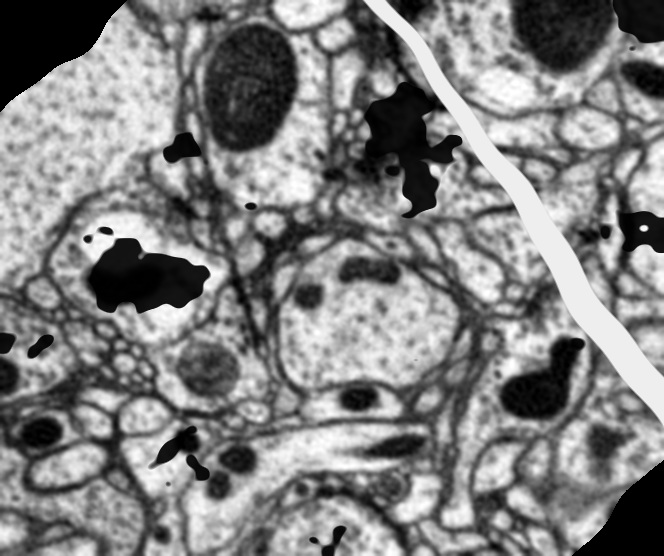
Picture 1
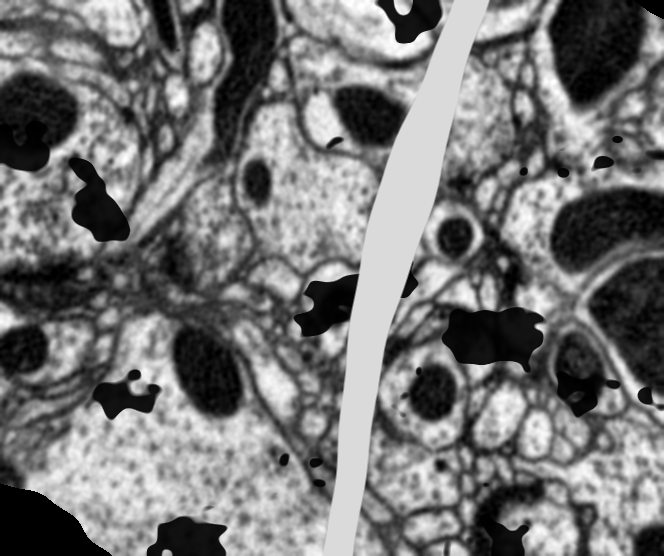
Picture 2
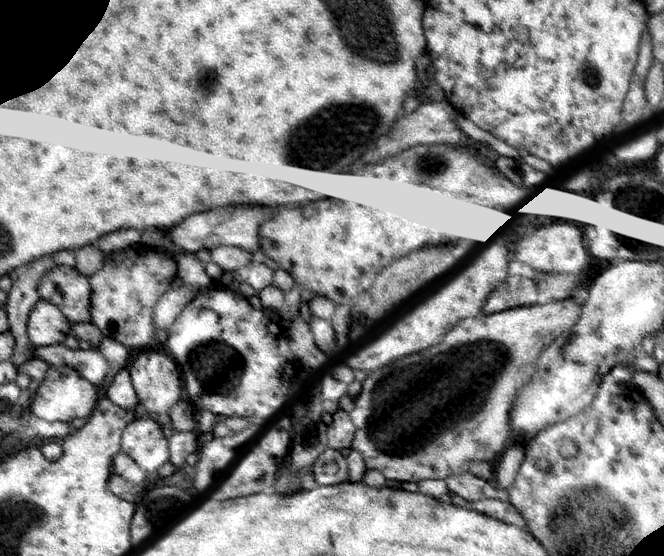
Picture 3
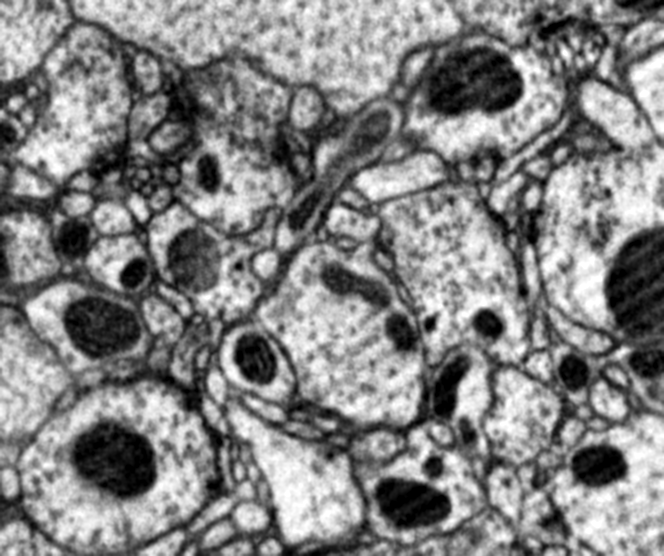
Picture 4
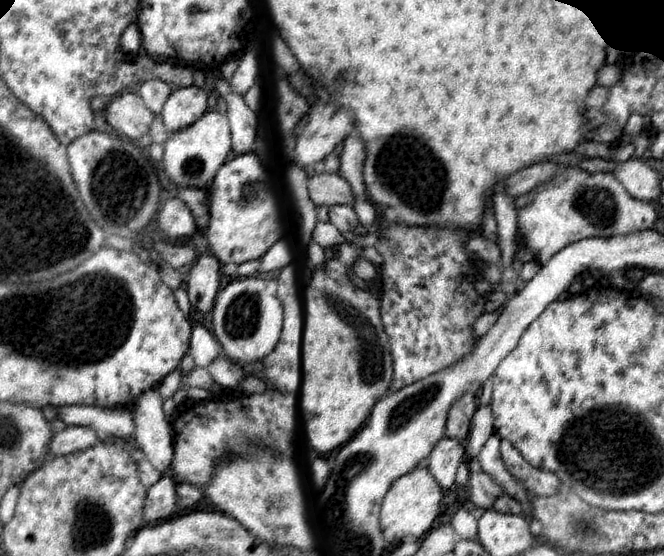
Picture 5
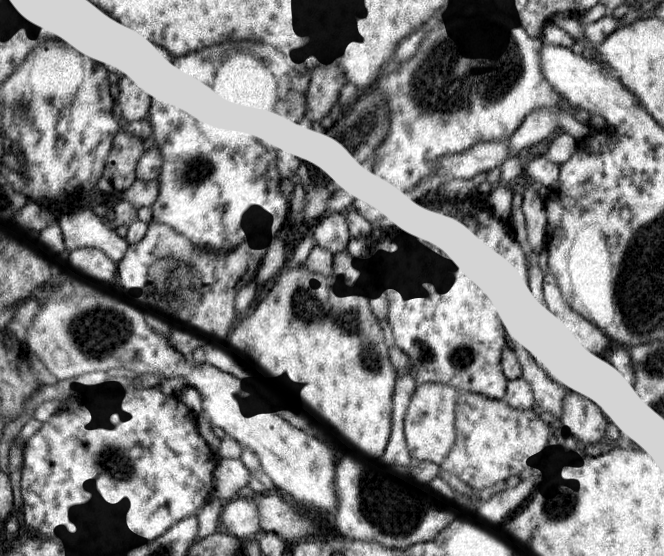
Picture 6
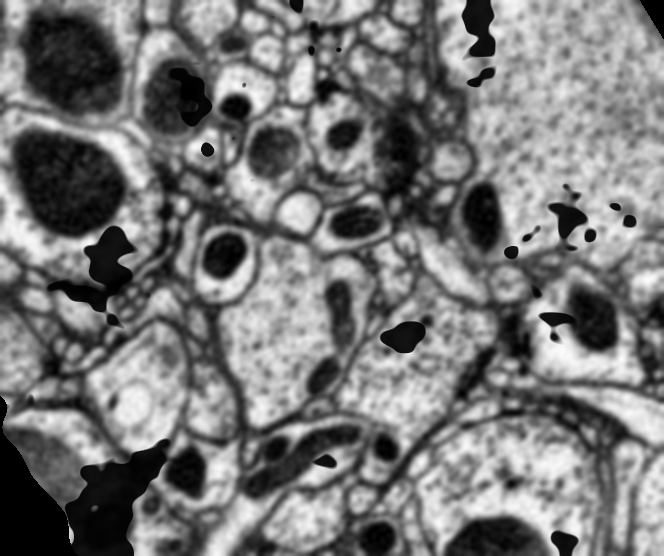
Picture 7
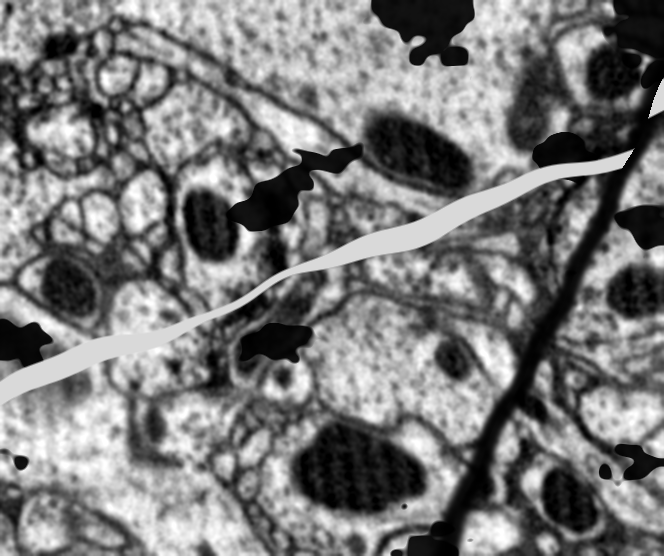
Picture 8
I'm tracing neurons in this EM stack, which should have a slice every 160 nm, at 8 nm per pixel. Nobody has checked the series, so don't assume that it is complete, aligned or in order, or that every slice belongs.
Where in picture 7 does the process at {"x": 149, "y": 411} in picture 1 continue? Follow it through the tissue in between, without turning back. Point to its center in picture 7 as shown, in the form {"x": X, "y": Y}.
{"x": 267, "y": 52}

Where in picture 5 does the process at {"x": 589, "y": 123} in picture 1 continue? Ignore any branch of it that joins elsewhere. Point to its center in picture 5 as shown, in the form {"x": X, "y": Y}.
{"x": 506, "y": 537}

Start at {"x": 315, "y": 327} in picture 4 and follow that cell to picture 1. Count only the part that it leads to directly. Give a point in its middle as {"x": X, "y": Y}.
{"x": 350, "y": 316}

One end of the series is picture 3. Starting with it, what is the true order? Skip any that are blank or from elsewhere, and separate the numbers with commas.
3, 8, 2, 5, 7, 4, 6, 1

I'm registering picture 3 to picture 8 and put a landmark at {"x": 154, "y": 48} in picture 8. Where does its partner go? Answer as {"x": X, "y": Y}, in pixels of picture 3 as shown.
{"x": 53, "y": 270}

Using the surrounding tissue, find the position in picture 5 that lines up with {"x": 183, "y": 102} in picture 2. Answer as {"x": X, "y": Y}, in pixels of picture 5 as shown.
{"x": 439, "y": 457}

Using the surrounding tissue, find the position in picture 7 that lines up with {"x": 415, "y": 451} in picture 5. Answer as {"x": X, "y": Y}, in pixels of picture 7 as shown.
{"x": 335, "y": 475}

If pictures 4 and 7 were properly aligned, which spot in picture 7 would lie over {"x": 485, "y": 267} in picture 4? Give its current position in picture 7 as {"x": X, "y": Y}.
{"x": 421, "y": 403}

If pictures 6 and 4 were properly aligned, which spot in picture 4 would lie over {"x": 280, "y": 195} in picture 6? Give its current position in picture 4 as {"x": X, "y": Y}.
{"x": 290, "y": 179}

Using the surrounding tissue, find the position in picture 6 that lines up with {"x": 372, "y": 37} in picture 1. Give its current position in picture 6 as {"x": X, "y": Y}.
{"x": 560, "y": 139}

